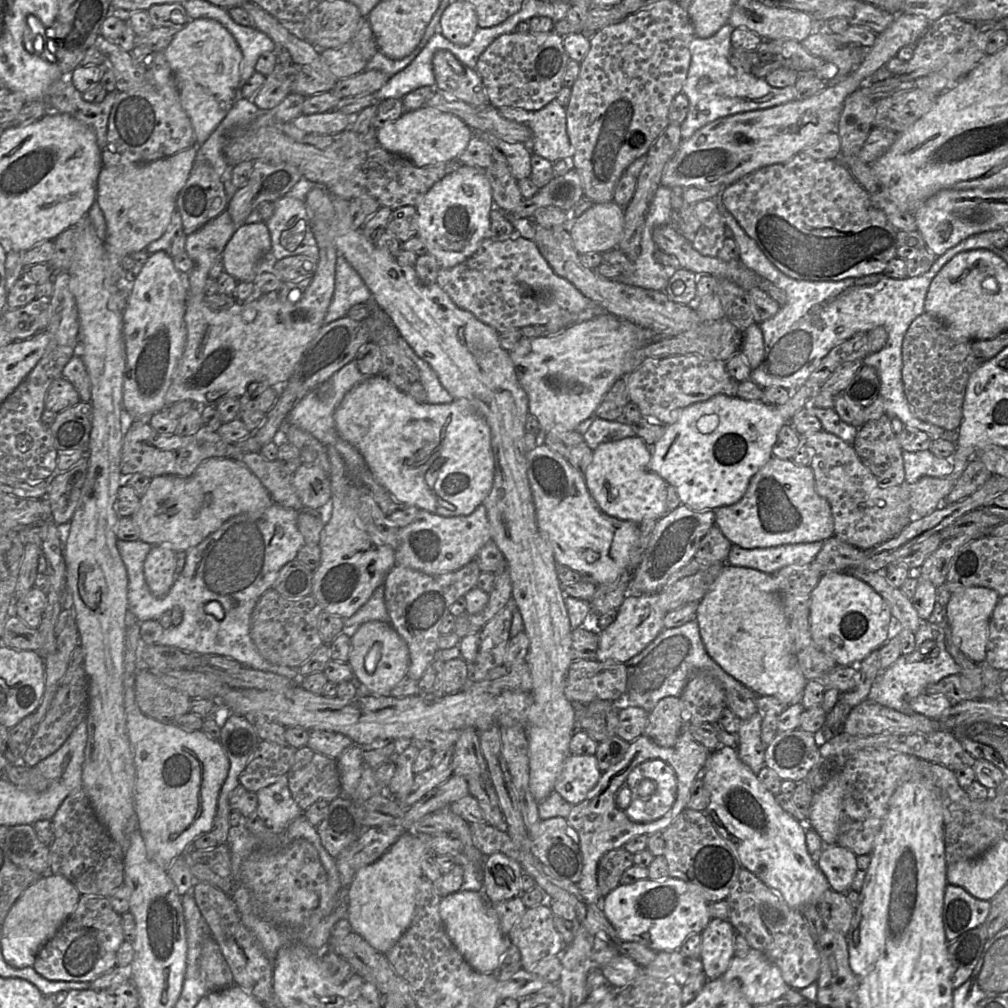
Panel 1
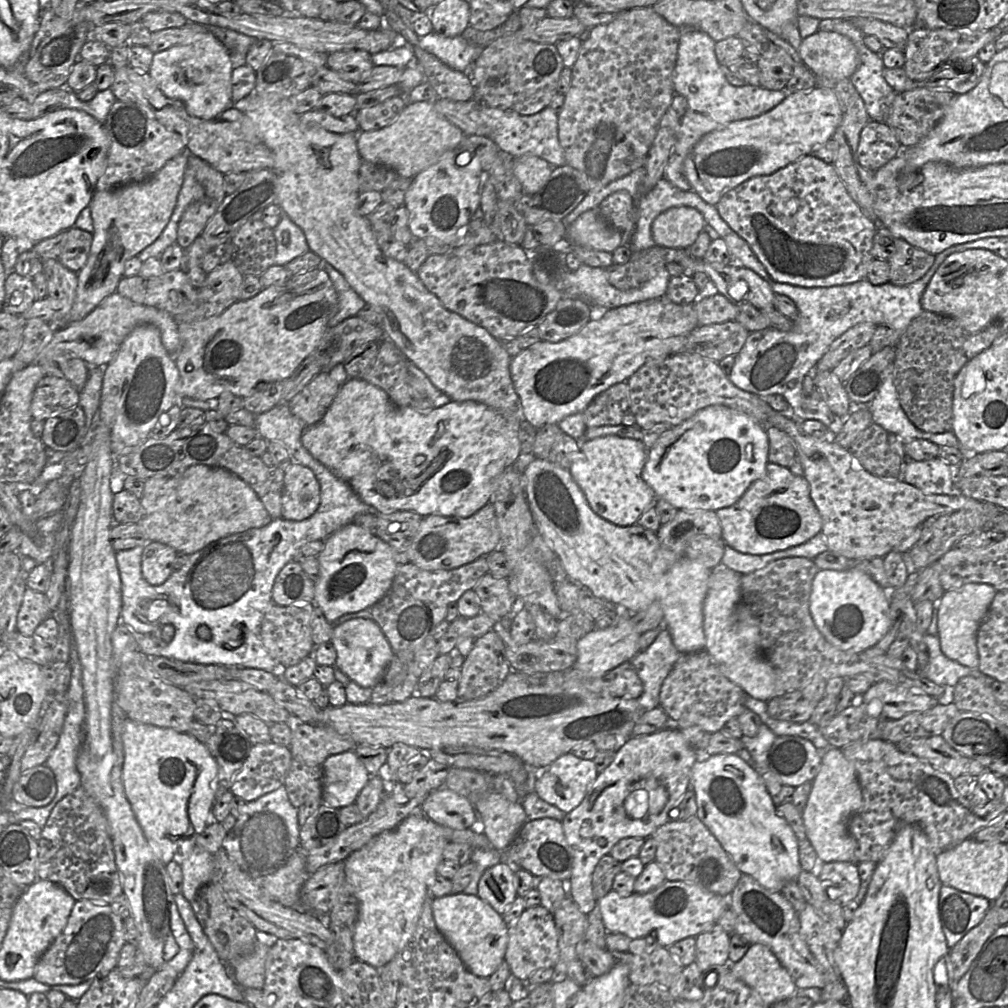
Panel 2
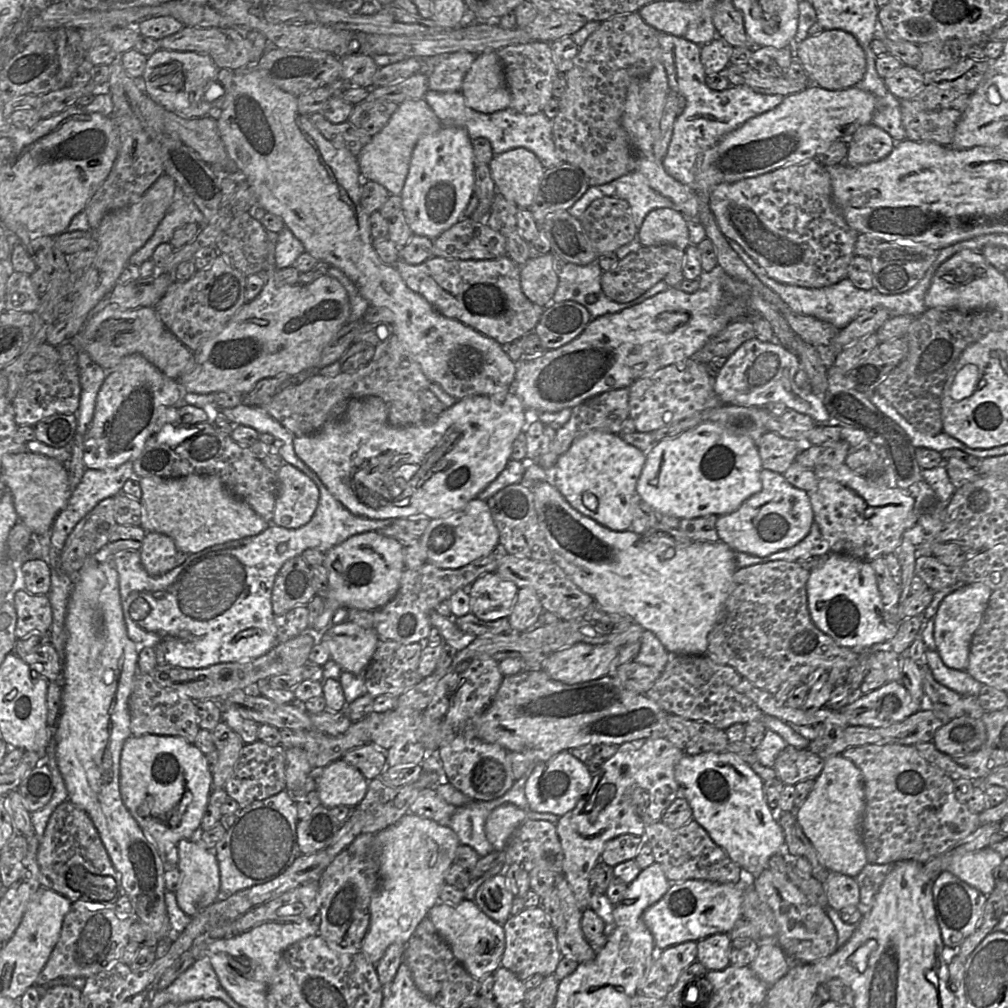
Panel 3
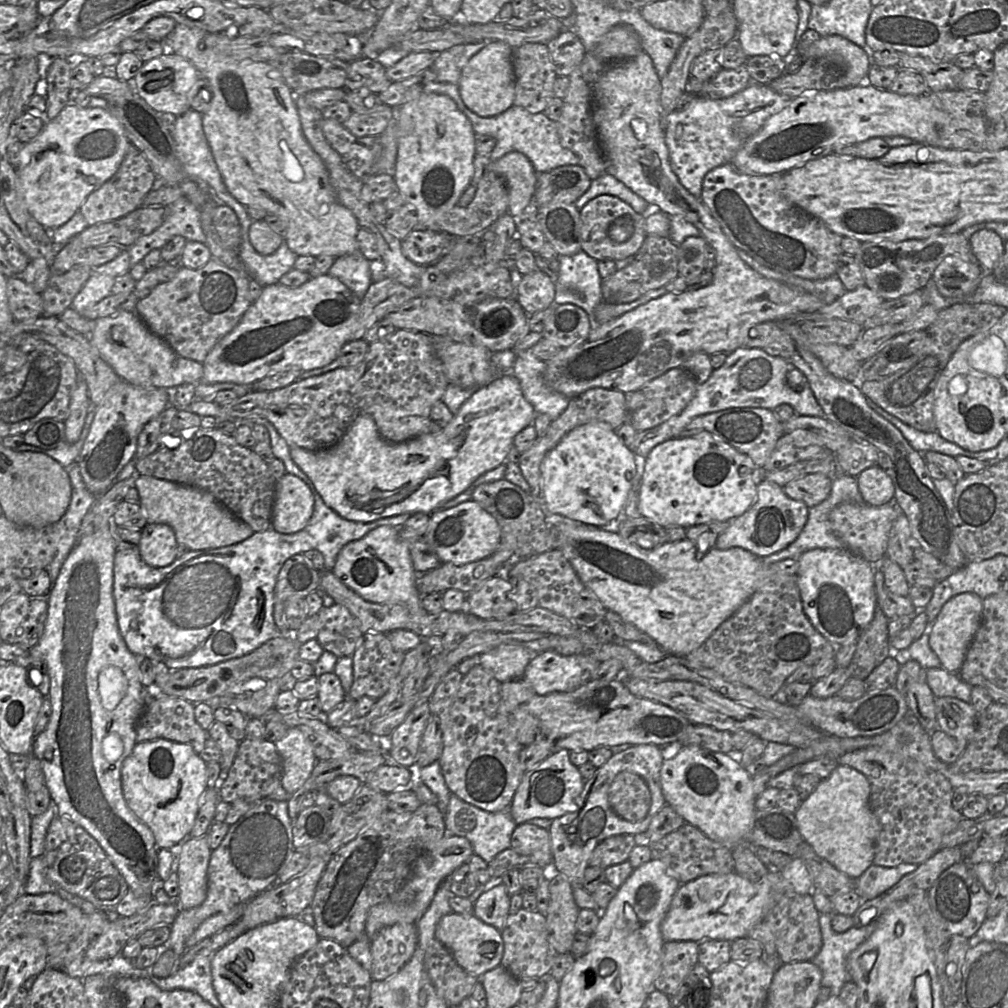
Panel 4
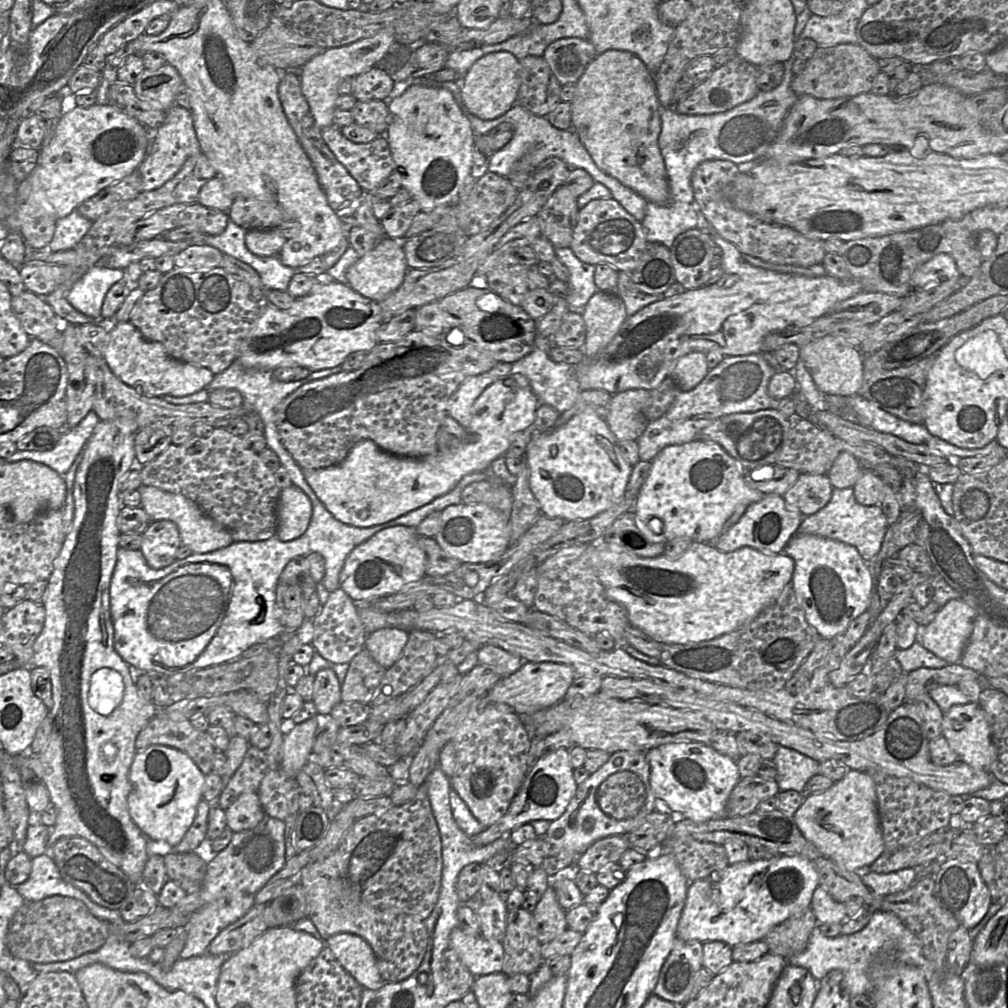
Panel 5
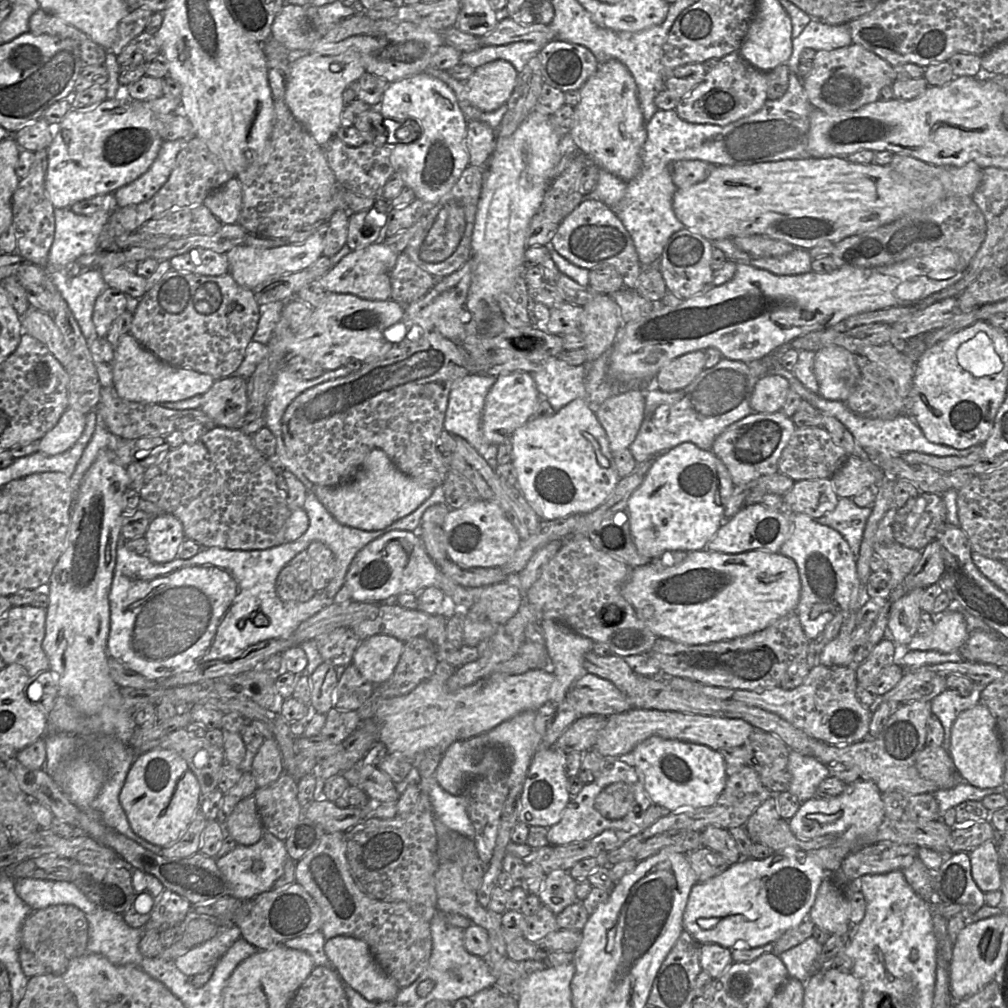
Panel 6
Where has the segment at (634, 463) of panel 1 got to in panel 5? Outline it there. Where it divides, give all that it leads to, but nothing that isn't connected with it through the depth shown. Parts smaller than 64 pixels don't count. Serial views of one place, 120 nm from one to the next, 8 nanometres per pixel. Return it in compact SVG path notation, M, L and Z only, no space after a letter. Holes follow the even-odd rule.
M593 410L573 416L566 424L545 432L535 432L523 458L529 468L529 484L541 514L564 521L584 520L618 504L625 495L633 467L623 458L618 442L605 419Z

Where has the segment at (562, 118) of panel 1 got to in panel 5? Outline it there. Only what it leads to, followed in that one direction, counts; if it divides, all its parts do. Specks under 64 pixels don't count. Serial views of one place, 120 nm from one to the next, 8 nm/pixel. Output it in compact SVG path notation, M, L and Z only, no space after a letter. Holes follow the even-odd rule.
M423 76L413 80L396 81L396 83L410 83L410 85L423 84L428 87L437 87L449 90L461 111L469 120L476 135L485 135L501 123L510 123L513 126L513 135L507 144L492 154L488 166L488 172L493 172L506 177L508 177L512 172L532 173L545 159L549 157L558 157L563 160L570 169L580 168L587 171L595 182L605 185L610 190L612 198L615 199L627 212L634 216L638 221L641 222L643 220L648 201L629 187L621 184L617 179L599 169L580 141L578 135L573 130L558 129L554 127L546 117L536 116L517 103L515 103L506 113L495 119L480 119L469 112L469 110L464 106L461 99L460 83L456 81L439 82L432 79L431 76Z

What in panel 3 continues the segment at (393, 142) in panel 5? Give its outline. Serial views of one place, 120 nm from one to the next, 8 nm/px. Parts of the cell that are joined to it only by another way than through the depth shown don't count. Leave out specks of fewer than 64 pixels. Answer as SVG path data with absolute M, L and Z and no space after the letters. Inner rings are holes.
M443 126L415 145L400 194L402 211L414 235L436 239L464 217L474 194L476 161L472 140L465 130Z

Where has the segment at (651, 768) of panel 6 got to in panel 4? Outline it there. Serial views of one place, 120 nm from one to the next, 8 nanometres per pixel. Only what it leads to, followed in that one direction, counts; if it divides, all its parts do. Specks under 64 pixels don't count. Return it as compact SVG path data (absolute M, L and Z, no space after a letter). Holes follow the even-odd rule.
M682 746L673 758L664 760L660 771L666 805L671 806L685 823L730 849L747 841L756 813L753 776L740 765L741 756L742 752L733 750L724 754L699 746Z

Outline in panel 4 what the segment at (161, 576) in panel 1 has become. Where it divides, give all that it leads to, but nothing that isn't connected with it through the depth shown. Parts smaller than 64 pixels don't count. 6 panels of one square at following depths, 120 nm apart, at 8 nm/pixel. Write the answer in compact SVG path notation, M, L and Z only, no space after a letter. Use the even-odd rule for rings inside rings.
M147 524L141 531L139 553L150 567L170 565L176 559L177 547L175 532L167 524Z

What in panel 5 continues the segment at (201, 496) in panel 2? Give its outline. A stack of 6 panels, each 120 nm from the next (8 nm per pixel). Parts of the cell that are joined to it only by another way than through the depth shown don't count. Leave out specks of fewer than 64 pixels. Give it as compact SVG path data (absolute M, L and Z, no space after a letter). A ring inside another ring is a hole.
M143 484L137 490L141 495L141 507L149 519L151 521L170 520L174 522L179 530L181 545L190 548L193 554L219 550L234 542L226 529L207 516L195 502L185 496Z

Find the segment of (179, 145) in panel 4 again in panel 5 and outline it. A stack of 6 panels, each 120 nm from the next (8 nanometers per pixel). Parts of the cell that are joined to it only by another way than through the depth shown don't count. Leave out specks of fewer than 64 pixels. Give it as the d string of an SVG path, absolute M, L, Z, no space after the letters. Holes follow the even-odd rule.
M174 104L165 112L165 120L157 128L156 137L150 144L145 159L138 167L141 177L141 191L151 191L159 188L175 176L189 157L201 152L191 111Z

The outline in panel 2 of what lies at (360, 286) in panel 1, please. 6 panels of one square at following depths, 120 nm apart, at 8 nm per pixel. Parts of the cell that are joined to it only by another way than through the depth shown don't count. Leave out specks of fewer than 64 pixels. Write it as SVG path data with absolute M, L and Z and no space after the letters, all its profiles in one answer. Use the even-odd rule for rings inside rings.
M328 263L322 264L329 275L338 295L338 310L328 321L328 328L334 327L349 317L356 316L366 302L350 286L345 277Z

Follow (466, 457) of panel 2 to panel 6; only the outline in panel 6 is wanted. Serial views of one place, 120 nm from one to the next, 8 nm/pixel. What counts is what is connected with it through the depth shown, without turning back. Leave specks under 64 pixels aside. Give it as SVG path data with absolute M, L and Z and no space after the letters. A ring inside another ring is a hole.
M512 372L497 376L490 388L484 404L482 416L482 432L484 439L491 444L500 445L512 433L528 420L536 411L541 395L538 392L532 374L527 372ZM378 448L370 451L351 480L336 486L314 485L316 497L339 523L366 531L382 530L409 515L431 496L433 490L398 470Z

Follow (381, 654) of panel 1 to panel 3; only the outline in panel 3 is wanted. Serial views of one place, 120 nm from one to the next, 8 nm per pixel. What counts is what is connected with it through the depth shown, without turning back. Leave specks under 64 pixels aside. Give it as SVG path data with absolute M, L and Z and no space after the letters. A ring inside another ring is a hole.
M349 620L329 626L322 632L322 644L327 646L331 658L343 671L355 675L363 673L377 649L379 640L379 636L374 628L363 628Z

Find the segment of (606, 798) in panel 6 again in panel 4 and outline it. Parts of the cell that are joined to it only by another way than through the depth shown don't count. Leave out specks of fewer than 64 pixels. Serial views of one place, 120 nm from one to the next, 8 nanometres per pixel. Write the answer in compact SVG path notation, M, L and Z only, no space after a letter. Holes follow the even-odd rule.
M630 771L616 775L608 799L612 810L630 822L643 820L651 807L651 793L647 783L640 775Z

